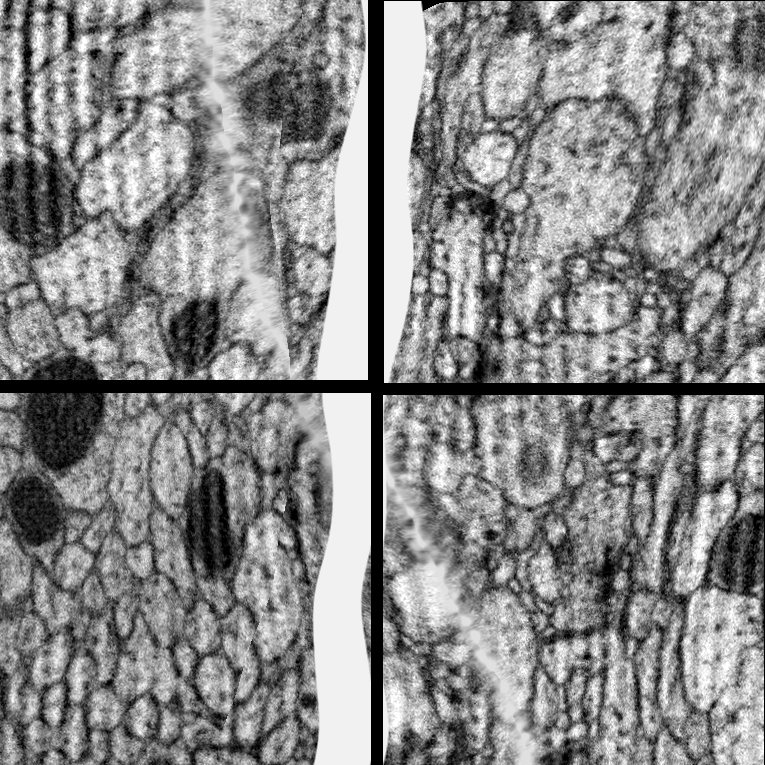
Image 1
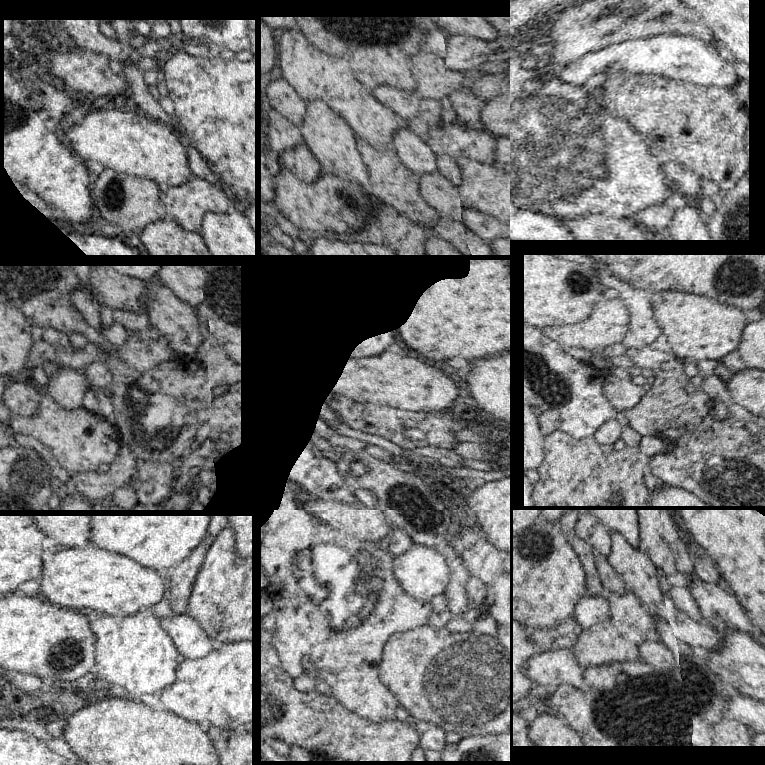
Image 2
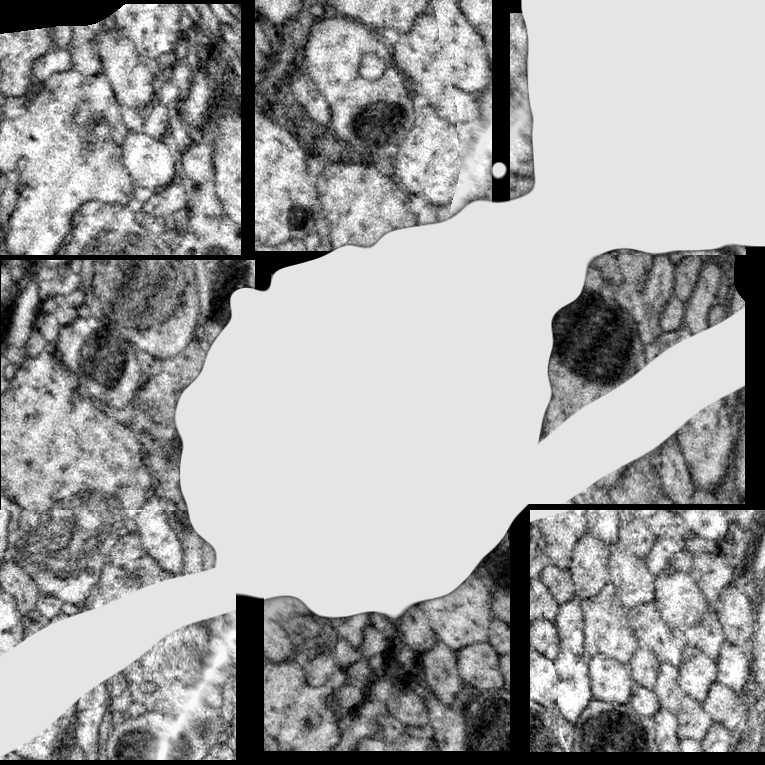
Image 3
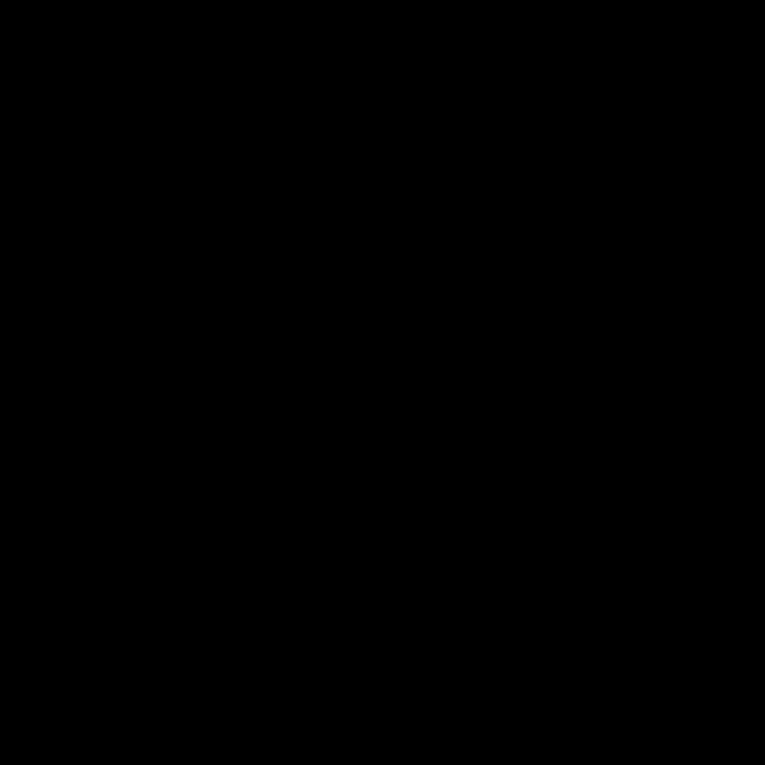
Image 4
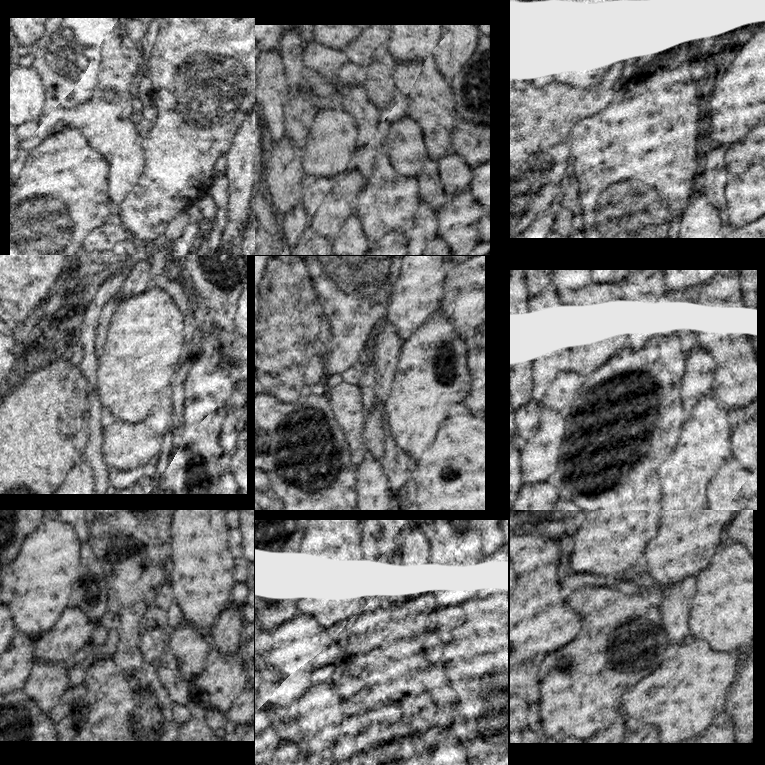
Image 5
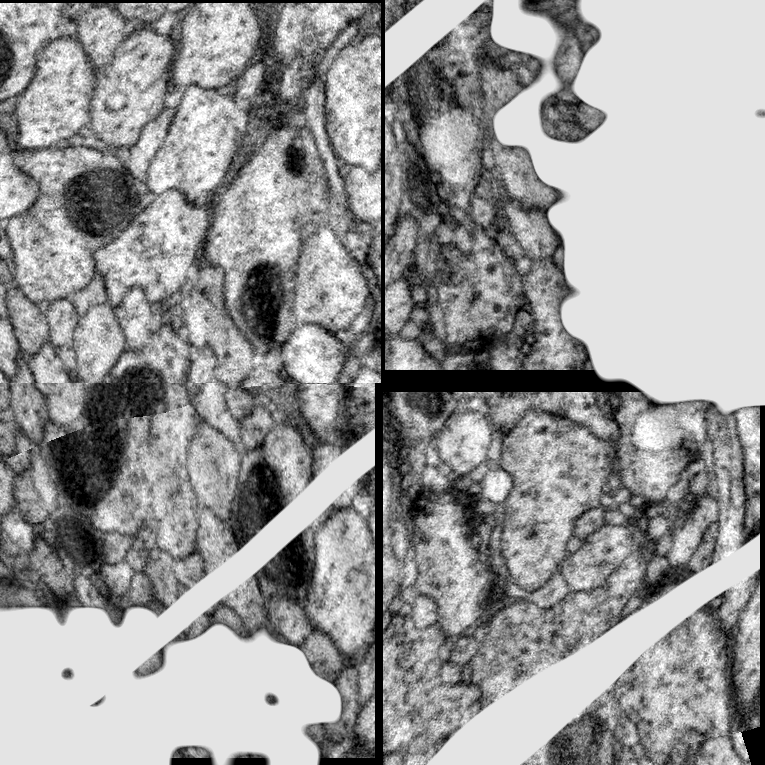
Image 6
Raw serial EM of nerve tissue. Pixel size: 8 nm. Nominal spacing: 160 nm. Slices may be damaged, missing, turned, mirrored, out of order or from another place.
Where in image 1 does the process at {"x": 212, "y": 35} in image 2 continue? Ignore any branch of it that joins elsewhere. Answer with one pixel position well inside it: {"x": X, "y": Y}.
{"x": 604, "y": 304}

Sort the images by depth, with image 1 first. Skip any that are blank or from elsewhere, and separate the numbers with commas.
1, 6, 5, 2, 3

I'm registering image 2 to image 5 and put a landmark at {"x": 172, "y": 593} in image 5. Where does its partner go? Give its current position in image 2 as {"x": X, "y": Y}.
{"x": 42, "y": 340}

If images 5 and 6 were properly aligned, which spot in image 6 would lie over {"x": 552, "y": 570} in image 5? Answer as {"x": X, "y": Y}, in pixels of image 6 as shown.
{"x": 10, "y": 141}

